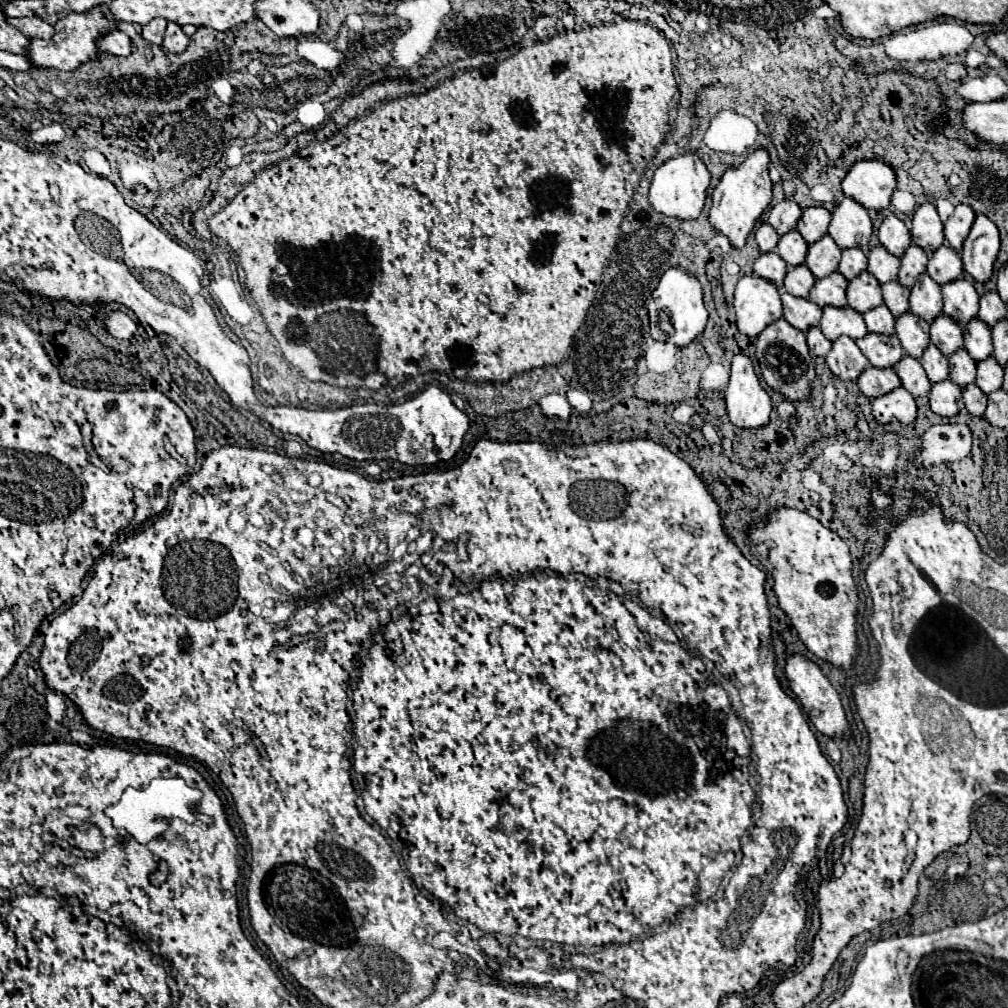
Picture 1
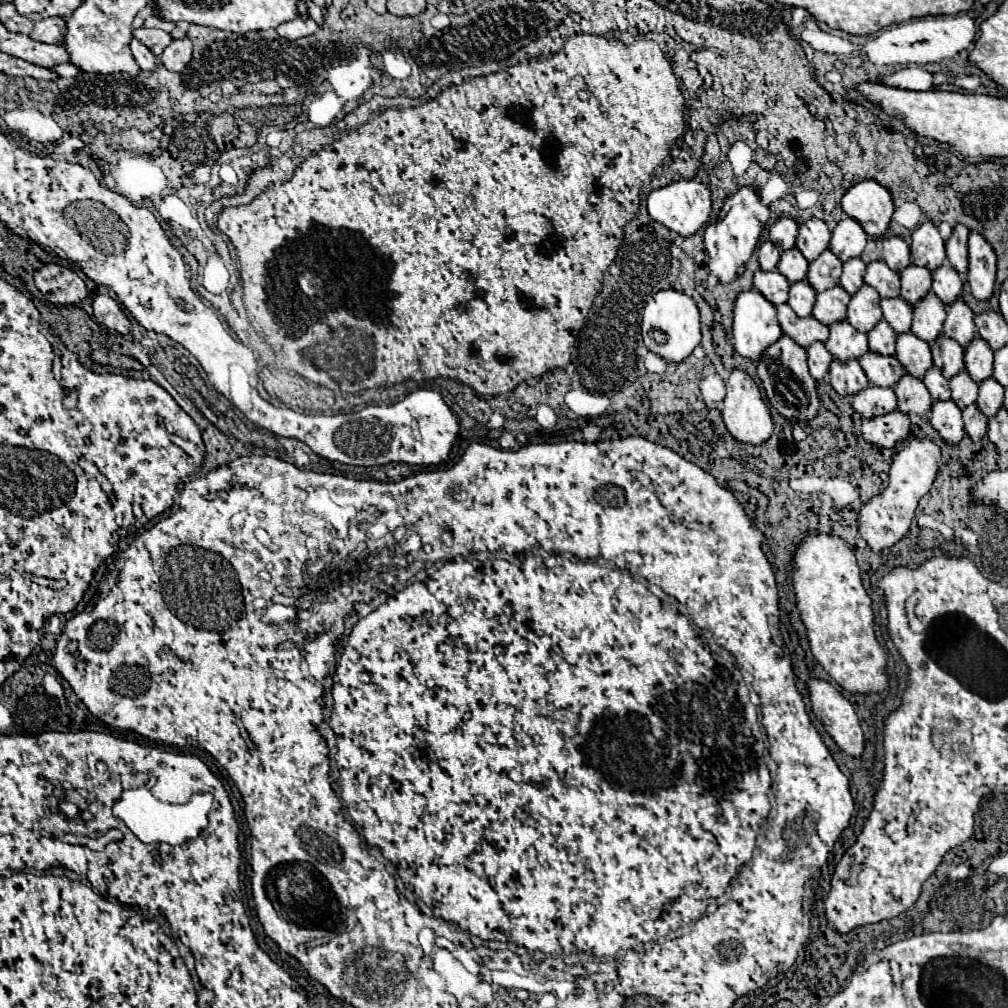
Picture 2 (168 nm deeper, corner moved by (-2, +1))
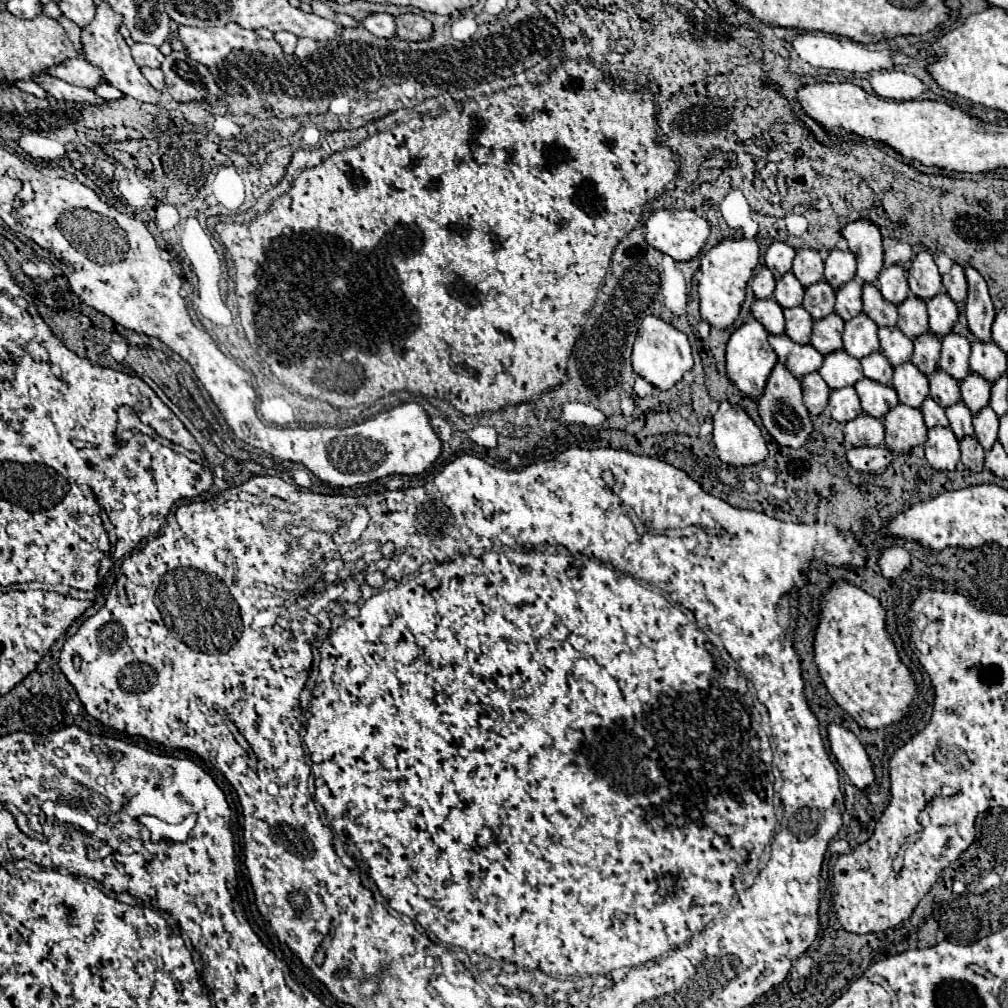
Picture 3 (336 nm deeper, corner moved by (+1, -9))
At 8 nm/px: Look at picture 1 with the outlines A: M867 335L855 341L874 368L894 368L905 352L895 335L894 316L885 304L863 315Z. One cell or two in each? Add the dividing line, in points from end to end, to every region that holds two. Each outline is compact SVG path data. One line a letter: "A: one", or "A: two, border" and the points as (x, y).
A: two, border (867, 333), (881, 334), (894, 335)

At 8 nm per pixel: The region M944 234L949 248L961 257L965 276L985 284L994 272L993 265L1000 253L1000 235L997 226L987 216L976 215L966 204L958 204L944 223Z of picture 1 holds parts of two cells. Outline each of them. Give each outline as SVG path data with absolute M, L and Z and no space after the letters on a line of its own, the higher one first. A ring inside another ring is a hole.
M958 204L954 207L953 214L944 223L946 243L958 255L961 255L963 243L966 240L966 236L969 235L975 218L976 214L973 213L973 209L970 206Z
M976 215L961 250L965 276L985 284L994 272L993 265L1000 253L1000 235L997 226L987 216Z

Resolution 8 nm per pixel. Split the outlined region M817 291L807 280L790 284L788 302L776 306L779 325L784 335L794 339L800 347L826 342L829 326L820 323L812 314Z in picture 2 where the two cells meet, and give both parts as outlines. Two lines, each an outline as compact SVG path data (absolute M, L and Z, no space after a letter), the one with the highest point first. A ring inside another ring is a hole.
M807 280L790 284L788 302L791 305L791 309L799 317L812 315L813 304L815 304L817 293Z
M789 302L776 306L779 325L784 335L794 339L800 347L810 347L816 342L826 342L830 333L829 326L820 323L812 315L808 317L799 317L791 309Z

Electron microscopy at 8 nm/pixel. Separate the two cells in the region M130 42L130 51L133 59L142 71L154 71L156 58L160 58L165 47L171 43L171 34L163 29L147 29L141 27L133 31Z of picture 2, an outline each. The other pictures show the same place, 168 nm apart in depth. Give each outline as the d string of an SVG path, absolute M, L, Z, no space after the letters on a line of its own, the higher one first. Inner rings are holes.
M141 27L133 31L133 36L139 39L140 43L146 45L156 56L160 58L161 53L165 50L165 47L171 43L171 34L163 29L147 29L147 27Z
M131 38L130 51L140 70L154 71L156 69L156 56L146 45L140 43L139 39Z

